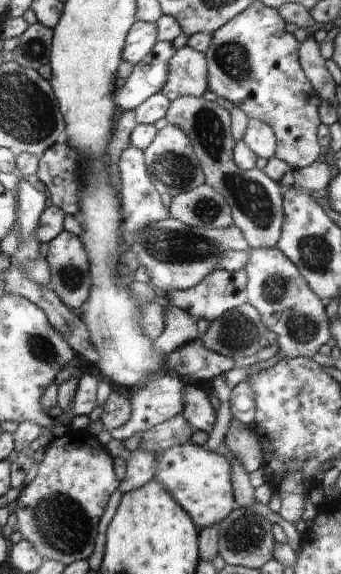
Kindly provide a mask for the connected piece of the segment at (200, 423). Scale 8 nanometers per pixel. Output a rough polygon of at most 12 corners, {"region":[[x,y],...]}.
{"region":[[186,382],[181,415],[209,434],[217,413],[196,383]]}

